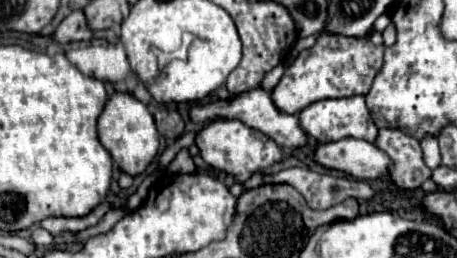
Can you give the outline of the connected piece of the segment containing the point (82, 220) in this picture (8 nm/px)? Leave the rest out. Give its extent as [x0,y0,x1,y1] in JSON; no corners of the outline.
[38,204,108,234]

